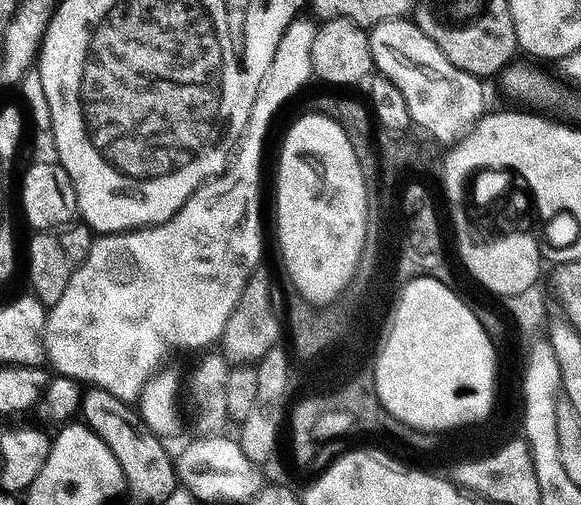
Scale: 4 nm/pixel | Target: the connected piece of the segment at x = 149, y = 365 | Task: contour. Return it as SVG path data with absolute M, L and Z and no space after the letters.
M299 17L298 19L296 19L295 22L293 22L287 29L287 33L283 33L283 41L279 41L279 53L275 53L275 61L271 61L271 69L267 73L267 77L263 77L263 85L259 85L259 97L255 97L255 105L251 109L251 117L247 121L247 129L243 133L243 137L241 138L240 143L238 143L237 150L234 151L233 157L232 159L230 159L228 167L225 168L225 174L218 175L217 178L210 179L209 182L204 183L204 185L202 185L199 190L197 190L195 194L191 197L191 201L187 201L187 205L183 205L183 209L179 209L179 213L175 213L175 217L171 217L171 221L167 221L163 225L159 225L158 227L143 227L140 231L124 231L123 233L119 233L118 235L103 235L94 238L93 248L91 249L91 253L87 257L87 261L82 267L79 268L79 270L77 270L77 272L75 273L75 277L71 277L71 285L67 285L67 293L63 293L63 301L59 301L59 305L55 305L48 312L47 318L45 320L45 357L48 366L52 368L52 370L56 372L58 376L65 376L67 378L74 379L77 381L77 383L81 385L88 385L90 388L98 387L99 389L103 389L107 393L111 393L115 397L119 397L121 400L123 400L124 403L133 405L142 398L142 395L145 393L146 386L161 369L159 368L161 362L163 362L164 359L172 353L172 351L199 351L198 353L201 353L204 352L206 349L209 349L204 349L204 347L209 347L212 345L212 343L213 346L220 344L223 333L227 329L227 321L231 321L231 313L235 313L235 305L239 305L239 297L243 297L243 289L247 289L247 281L262 266L261 258L263 258L265 255L265 227L263 224L261 224L261 166L263 166L265 163L265 138L268 137L269 130L271 130L273 127L273 118L275 118L276 115L279 114L280 111L283 110L284 107L287 106L288 103L291 102L292 99L295 98L296 95L299 94L305 86L308 85L309 79L312 80L314 78L314 71L312 65L312 45L315 41L316 33L319 27L317 23L313 24L311 20L305 18L306 17Z

